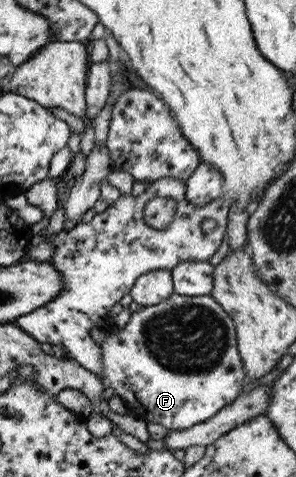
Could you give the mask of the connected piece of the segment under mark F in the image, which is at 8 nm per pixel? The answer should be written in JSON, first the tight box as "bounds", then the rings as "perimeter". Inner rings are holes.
{"bounds":[94,296,246,430],"perimeter":[[[168,296],[156,305],[132,311],[122,328],[111,328],[108,337],[95,344],[101,351],[101,373],[94,373],[103,388],[111,387],[126,409],[144,423],[159,423],[168,430],[191,428],[212,417],[218,409],[232,403],[246,383],[243,363],[235,338],[235,327],[228,314],[210,296]]]}

